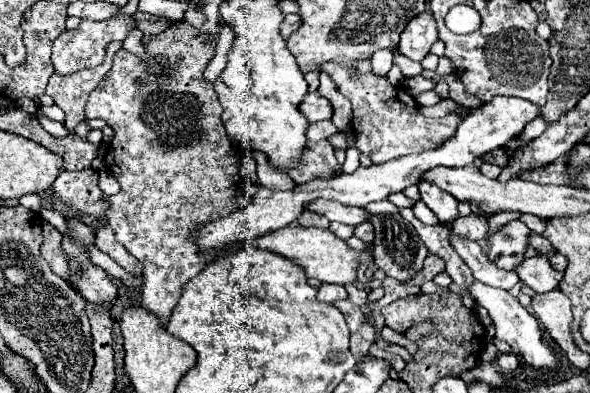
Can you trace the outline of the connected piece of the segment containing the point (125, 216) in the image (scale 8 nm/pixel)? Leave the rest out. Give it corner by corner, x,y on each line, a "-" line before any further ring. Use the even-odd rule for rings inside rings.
179,22
145,44
145,50
153,58
159,54
169,58
169,62
163,66
163,76
151,76
147,66
137,56
119,50
113,58
113,68
91,92
85,106
85,118
103,118
115,132
111,140
111,154
105,156
105,162
109,170
113,168
113,176
119,180
121,190
113,196
105,196
109,202
105,218
109,218
117,240
123,242
127,252
131,252
143,264
143,306
167,322
173,306
181,296
183,284
205,268
205,260
199,258
199,246
195,240
191,240
189,234
195,232
201,224
213,222
239,210
235,196
241,178
240,157
227,138
225,126
221,122
223,108
217,102
213,84
203,78
203,70
215,54
215,48
207,44
207,36
203,36
203,32
195,32
195,28
189,24

